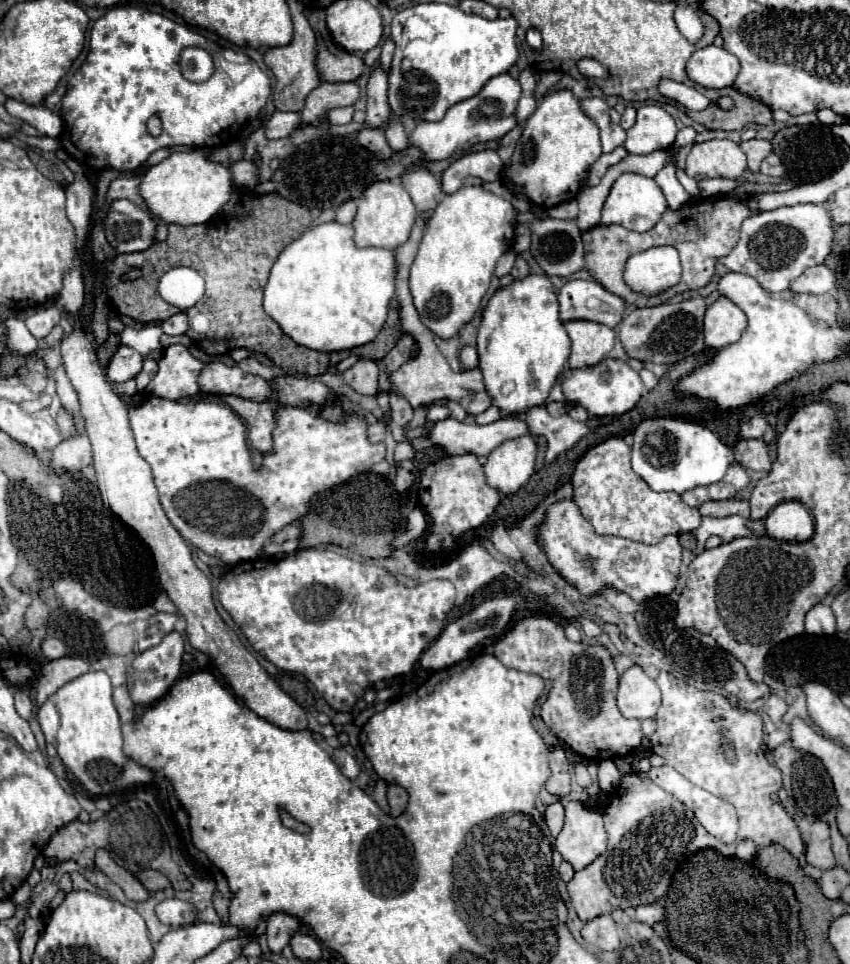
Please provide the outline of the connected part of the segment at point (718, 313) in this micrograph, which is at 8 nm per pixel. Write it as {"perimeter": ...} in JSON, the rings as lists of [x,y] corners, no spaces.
{"perimeter":[[[721,296],[705,312],[705,344],[707,348],[725,348],[737,342],[747,328],[745,312],[729,298]]]}

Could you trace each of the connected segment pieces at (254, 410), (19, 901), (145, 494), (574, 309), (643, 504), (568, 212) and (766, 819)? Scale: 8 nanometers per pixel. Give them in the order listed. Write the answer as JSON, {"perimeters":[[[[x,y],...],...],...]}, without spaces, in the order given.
{"perimeters":[[[[239,396],[223,398],[247,424],[249,442],[261,452],[267,454],[271,450],[271,430],[273,430],[273,410],[269,404],[257,404],[251,400],[243,400]]],[[[27,882],[25,884],[21,884],[15,892],[13,892],[13,896],[11,896],[11,900],[13,900],[13,904],[15,906],[27,906],[29,904],[29,900],[31,900],[31,896],[33,896],[33,886],[29,886]]],[[[75,330],[73,334],[65,334],[59,348],[63,356],[63,366],[79,396],[81,414],[87,424],[87,434],[93,446],[97,486],[101,490],[101,496],[105,490],[109,508],[127,526],[131,526],[143,538],[143,542],[151,548],[161,586],[167,590],[177,612],[181,612],[181,616],[187,620],[187,636],[189,636],[191,646],[201,652],[211,654],[213,664],[231,684],[233,692],[257,716],[269,720],[271,724],[283,730],[291,730],[291,732],[307,730],[305,710],[289,694],[285,694],[279,688],[279,684],[265,672],[265,668],[255,660],[255,656],[247,652],[247,648],[239,642],[237,634],[219,618],[213,598],[211,598],[211,582],[195,566],[187,542],[181,538],[181,534],[171,526],[169,518],[165,516],[163,506],[159,502],[159,492],[151,476],[151,466],[137,454],[135,440],[133,440],[129,420],[127,420],[127,406],[111,390],[111,384],[107,382],[101,366],[97,364],[95,350],[89,338],[91,338],[89,334]]],[[[571,280],[557,292],[561,320],[591,320],[615,328],[625,312],[625,302],[595,280]]],[[[609,438],[591,448],[573,472],[573,500],[599,534],[621,536],[641,544],[657,544],[667,534],[691,532],[701,514],[689,508],[675,492],[653,492],[631,468],[631,448],[623,438]]],[[[577,200],[563,202],[563,204],[547,210],[547,212],[549,212],[551,218],[563,218],[563,220],[565,220],[565,218],[571,218],[571,220],[575,220],[575,218],[577,218]]],[[[661,672],[657,684],[663,702],[655,716],[657,730],[649,738],[652,752],[677,766],[693,784],[731,802],[741,822],[741,840],[751,838],[757,846],[781,844],[799,858],[805,852],[805,844],[797,824],[775,798],[783,788],[781,772],[765,758],[761,716],[733,706],[719,692],[703,692],[689,684],[679,684],[669,672]]]]}

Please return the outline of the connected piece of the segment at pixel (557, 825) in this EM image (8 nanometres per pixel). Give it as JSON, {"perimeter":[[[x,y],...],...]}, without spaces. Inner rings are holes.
{"perimeter":[[[555,802],[555,804],[551,804],[551,806],[547,808],[545,820],[547,820],[547,826],[549,826],[549,830],[551,830],[551,836],[557,838],[559,832],[561,832],[561,828],[563,828],[563,820],[565,820],[565,812],[563,812],[561,802]]]}

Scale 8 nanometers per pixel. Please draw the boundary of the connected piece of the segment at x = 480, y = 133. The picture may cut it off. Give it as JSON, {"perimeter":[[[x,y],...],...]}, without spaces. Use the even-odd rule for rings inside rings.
{"perimeter":[[[499,74],[491,78],[477,96],[451,106],[441,122],[419,122],[415,132],[409,136],[409,142],[421,148],[427,160],[443,160],[449,158],[453,152],[467,150],[477,142],[499,140],[511,128],[517,126],[515,108],[519,98],[521,98],[521,84],[509,74]]]}

